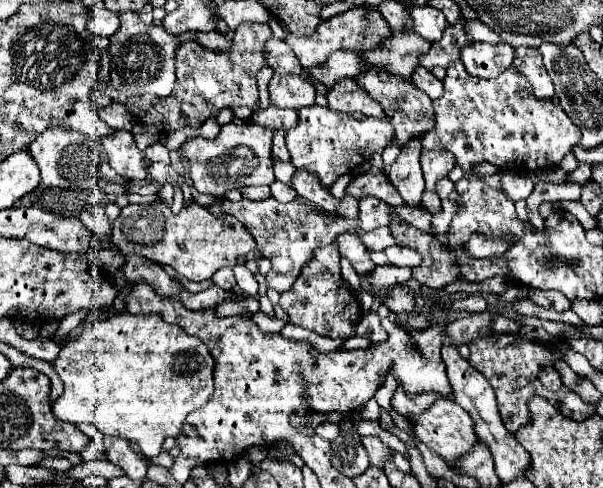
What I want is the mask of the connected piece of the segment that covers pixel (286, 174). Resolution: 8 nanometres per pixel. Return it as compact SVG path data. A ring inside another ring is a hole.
M274 163L274 175L278 181L286 183L286 185L292 185L292 175L294 175L296 167L292 163Z

